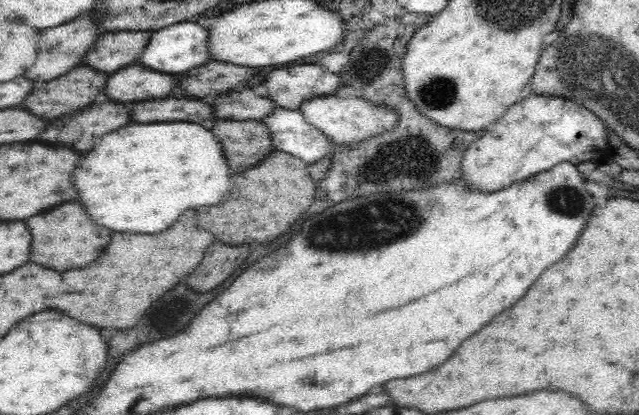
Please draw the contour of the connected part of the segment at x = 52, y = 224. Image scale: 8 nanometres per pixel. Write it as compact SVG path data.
M68 202L58 206L56 210L38 214L28 220L28 228L32 232L32 250L36 250L32 254L32 260L46 264L48 268L54 268L58 272L84 268L86 264L92 264L104 252L112 236L110 230L100 228L98 224L94 224L94 220L90 220L80 202Z

